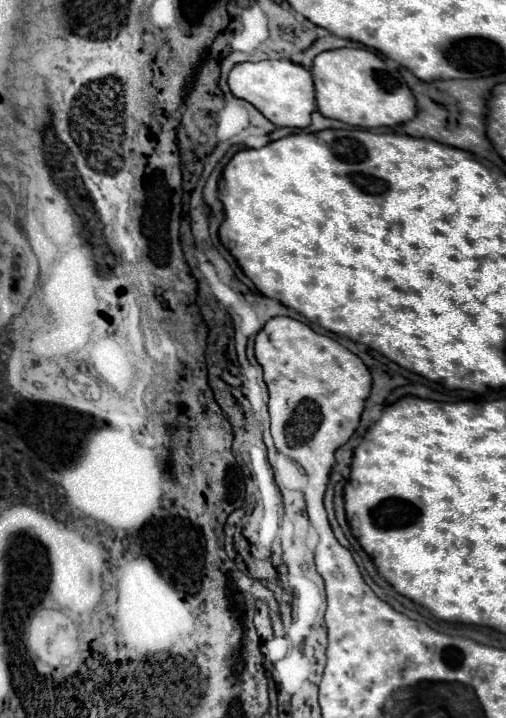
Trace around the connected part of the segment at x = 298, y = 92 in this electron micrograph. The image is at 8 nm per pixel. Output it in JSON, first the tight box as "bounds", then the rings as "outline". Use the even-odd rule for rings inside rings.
{"bounds":[227,60,315,128],"outline":[[[261,60],[235,64],[229,72],[227,84],[233,96],[251,102],[275,126],[307,128],[311,124],[311,112],[315,112],[313,78],[307,68],[291,60]]]}

